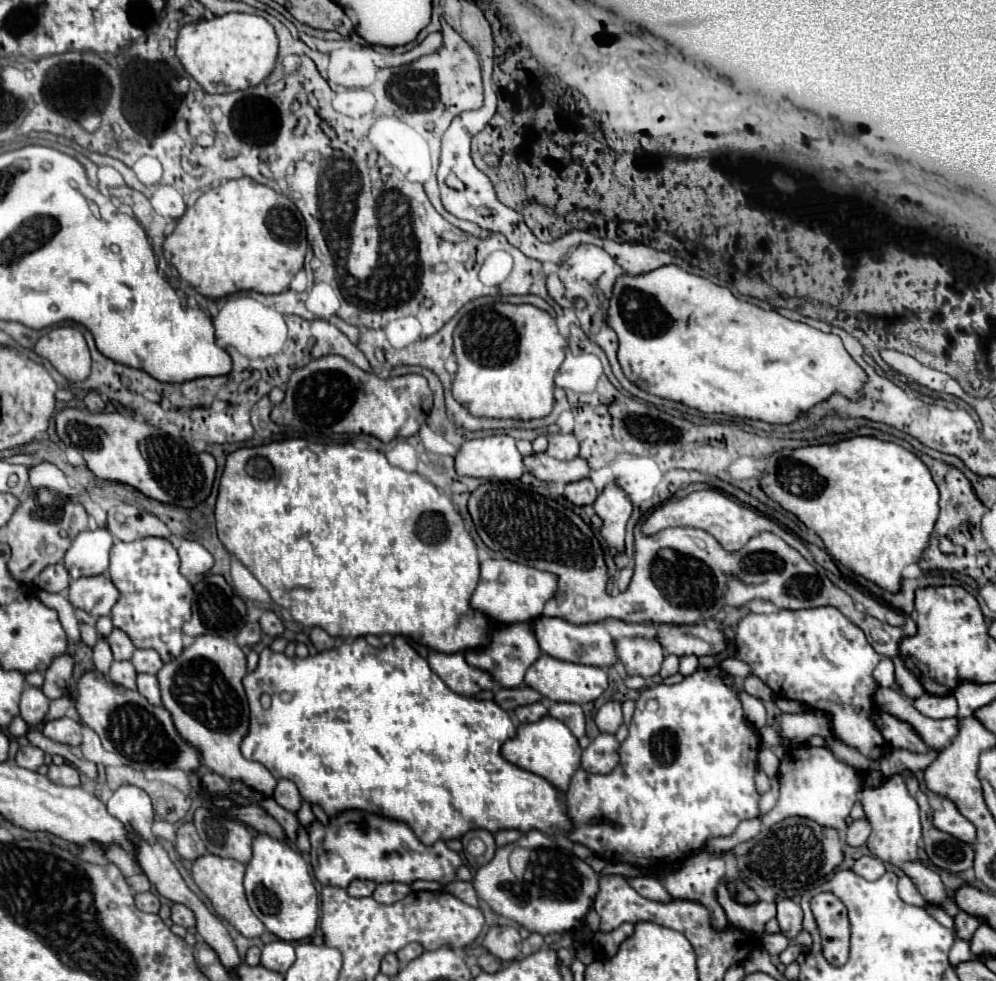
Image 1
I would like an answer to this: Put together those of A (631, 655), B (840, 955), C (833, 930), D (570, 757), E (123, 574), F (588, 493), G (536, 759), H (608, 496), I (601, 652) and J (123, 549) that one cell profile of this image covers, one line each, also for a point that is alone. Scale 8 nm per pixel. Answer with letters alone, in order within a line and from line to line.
A
B C
D G
E J
F
H
I

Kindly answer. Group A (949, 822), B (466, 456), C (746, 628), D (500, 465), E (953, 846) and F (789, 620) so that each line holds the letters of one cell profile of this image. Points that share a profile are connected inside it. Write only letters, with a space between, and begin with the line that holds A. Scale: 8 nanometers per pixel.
A
B D
C F
E

